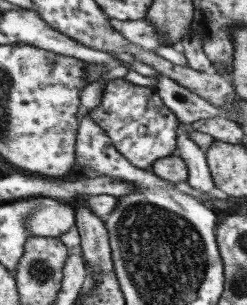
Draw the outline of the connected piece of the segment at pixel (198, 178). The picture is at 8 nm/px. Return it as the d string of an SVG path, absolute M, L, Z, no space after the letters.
M178 122L176 128L176 153L179 158L186 164L187 178L185 184L194 188L196 192L209 194L213 190L214 184L206 165L205 154L185 135L185 126Z

